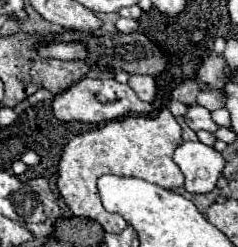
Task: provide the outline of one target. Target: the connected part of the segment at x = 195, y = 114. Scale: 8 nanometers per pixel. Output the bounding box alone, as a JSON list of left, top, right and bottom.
[183,106,219,132]

